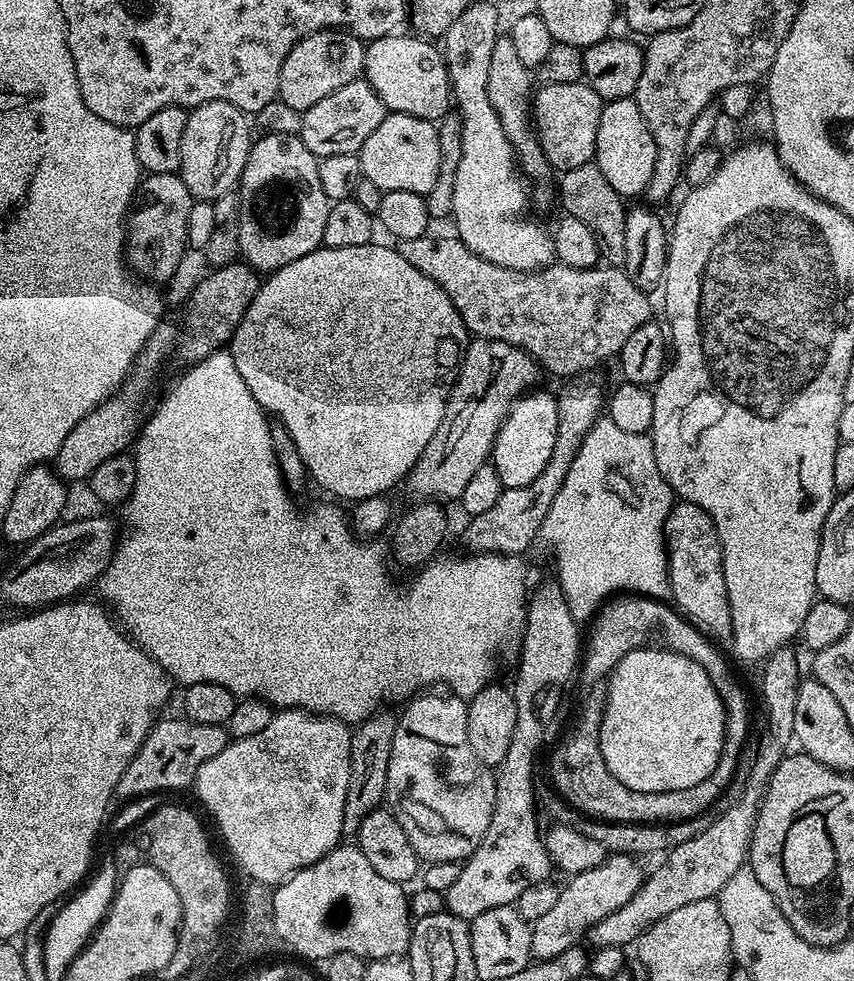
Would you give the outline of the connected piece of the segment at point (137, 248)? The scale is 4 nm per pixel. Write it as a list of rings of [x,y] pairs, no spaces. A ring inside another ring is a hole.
[[[148,174],[141,179],[134,197],[135,207],[126,217],[126,263],[137,277],[156,286],[175,274],[184,260],[188,248],[186,221],[194,197],[186,190],[179,174]]]

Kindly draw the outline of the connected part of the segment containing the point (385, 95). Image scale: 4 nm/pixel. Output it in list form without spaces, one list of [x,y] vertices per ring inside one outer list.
[[[404,35],[383,36],[365,47],[363,79],[376,91],[378,98],[382,98],[388,112],[439,122],[449,115],[454,100],[443,51],[437,45],[435,48],[431,39]]]

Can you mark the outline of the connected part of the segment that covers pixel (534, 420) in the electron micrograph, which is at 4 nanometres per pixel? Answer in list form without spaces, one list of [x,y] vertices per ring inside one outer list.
[[[529,390],[515,400],[496,435],[490,462],[494,470],[498,470],[504,488],[530,486],[530,482],[546,470],[546,462],[550,462],[550,454],[554,454],[554,438],[558,438],[556,396],[540,391]]]

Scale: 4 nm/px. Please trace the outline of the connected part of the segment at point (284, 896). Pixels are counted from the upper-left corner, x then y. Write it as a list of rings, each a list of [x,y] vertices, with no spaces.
[[[341,843],[334,850],[330,850],[322,858],[318,858],[318,862],[314,862],[310,866],[306,866],[302,870],[298,870],[293,876],[283,880],[280,884],[275,885],[272,892],[272,905],[274,906],[274,916],[279,937],[283,941],[291,944],[294,951],[300,956],[305,956],[308,960],[327,961],[328,957],[338,954],[339,952],[349,952],[350,954],[358,954],[365,962],[374,960],[390,960],[400,958],[408,951],[408,943],[412,940],[412,925],[414,917],[409,912],[409,893],[401,887],[401,885],[390,882],[390,878],[382,878],[382,874],[378,874],[378,870],[374,870],[374,866],[370,866],[370,861],[366,858],[366,854],[362,854],[362,850],[355,843]]]

